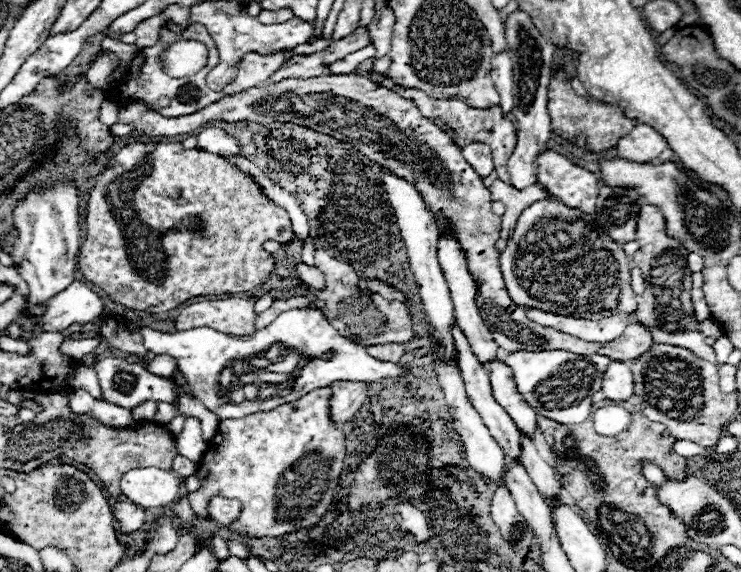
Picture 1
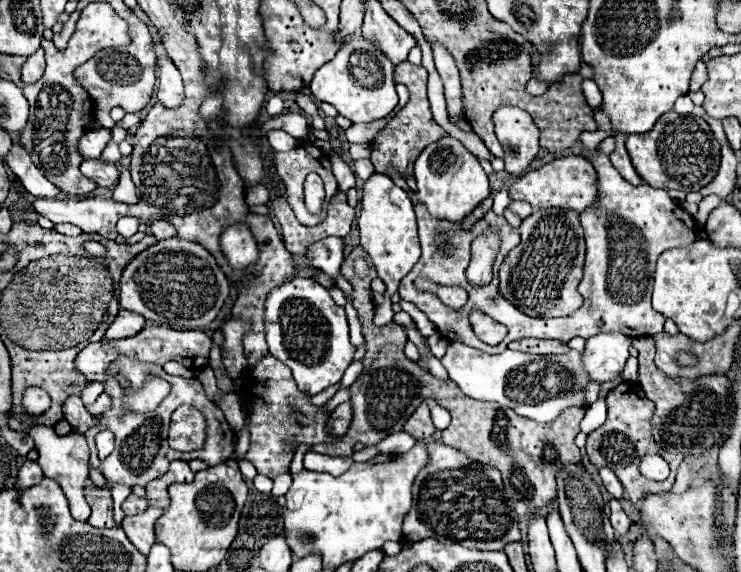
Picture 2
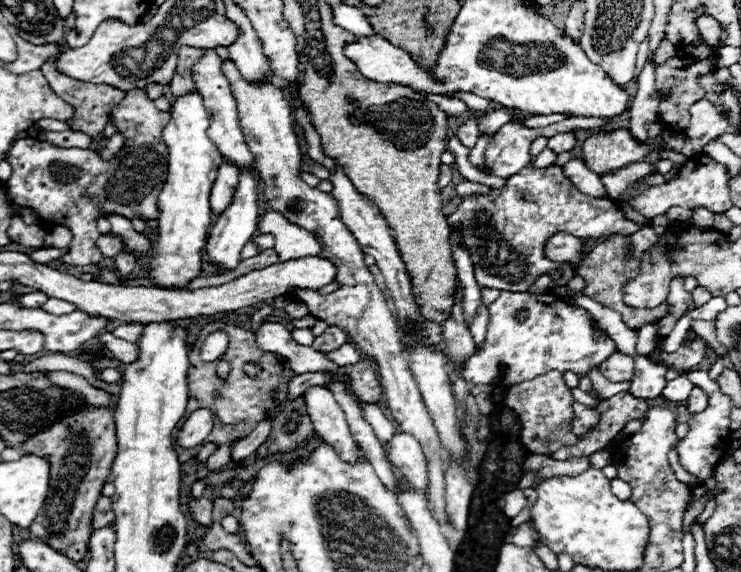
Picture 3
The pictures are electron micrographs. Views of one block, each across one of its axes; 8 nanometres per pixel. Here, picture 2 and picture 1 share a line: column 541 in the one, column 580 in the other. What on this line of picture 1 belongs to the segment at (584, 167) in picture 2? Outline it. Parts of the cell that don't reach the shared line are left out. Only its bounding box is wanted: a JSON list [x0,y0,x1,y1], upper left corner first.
[538,150,598,214]

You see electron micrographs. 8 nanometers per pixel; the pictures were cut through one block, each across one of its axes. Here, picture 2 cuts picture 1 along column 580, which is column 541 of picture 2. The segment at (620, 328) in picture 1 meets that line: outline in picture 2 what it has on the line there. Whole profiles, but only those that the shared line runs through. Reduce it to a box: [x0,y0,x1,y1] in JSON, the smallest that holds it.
[398,152,696,354]

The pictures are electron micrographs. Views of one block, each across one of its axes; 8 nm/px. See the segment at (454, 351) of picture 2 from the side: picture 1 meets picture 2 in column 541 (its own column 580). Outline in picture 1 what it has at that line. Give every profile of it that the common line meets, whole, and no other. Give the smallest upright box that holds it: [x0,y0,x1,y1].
[504,350,614,424]

